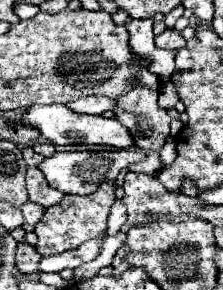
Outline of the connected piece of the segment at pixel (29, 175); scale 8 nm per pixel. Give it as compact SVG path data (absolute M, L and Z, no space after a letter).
M25 147L23 149L23 159L27 166L26 172L26 188L29 195L29 199L37 205L43 205L43 207L49 207L49 205L55 205L63 199L63 193L51 189L47 185L43 173L40 171L39 163L45 159L43 155L37 155L33 153L31 147Z

